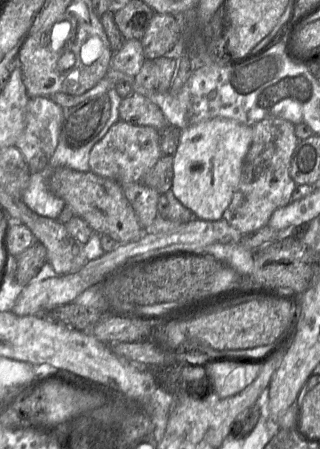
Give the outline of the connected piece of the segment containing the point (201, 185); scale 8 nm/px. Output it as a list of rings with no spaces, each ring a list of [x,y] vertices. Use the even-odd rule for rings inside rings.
[[[214,118],[182,129],[174,153],[172,188],[175,197],[201,220],[221,220],[236,191],[253,127],[226,118]]]

